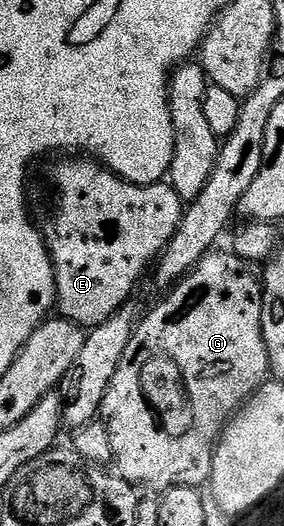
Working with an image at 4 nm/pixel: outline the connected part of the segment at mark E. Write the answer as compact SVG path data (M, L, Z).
M72 154L67 158L56 158L53 164L48 164L40 173L35 173L34 179L30 184L30 200L34 205L34 220L44 239L48 242L48 253L52 256L52 265L56 271L56 302L55 307L60 308L59 315L65 320L73 320L85 330L98 327L102 322L109 320L121 306L129 303L133 299L132 291L136 288L136 283L144 276L144 271L151 269L157 263L158 257L174 238L178 226L184 217L185 201L181 200L180 195L172 189L171 183L161 182L158 184L132 184L128 180L115 176L103 164L91 159L81 158L79 155Z

